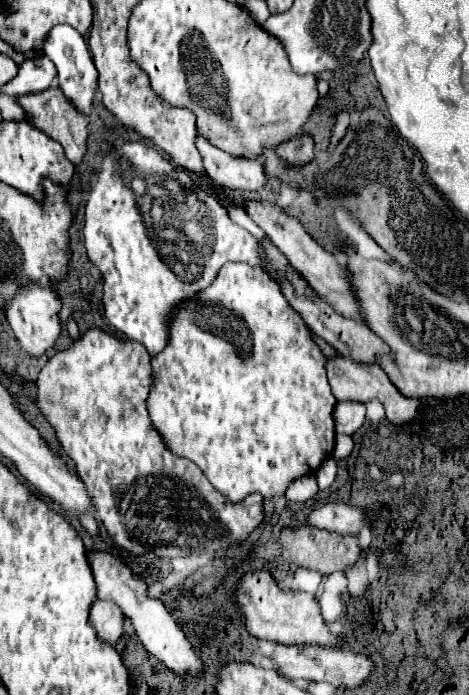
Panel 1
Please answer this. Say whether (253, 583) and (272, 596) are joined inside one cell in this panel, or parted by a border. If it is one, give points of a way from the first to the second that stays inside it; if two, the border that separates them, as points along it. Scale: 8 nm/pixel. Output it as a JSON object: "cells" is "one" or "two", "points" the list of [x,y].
{"cells":"one","points":[[255,587],[265,594],[268,598]]}

